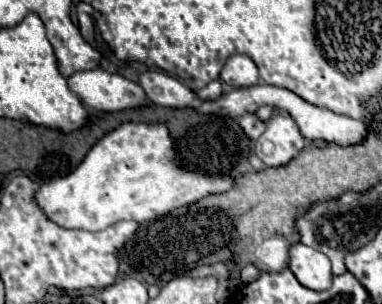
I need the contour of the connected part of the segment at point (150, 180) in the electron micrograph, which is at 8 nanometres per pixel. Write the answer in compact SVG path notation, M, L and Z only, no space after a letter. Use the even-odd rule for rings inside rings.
M129 121L129 123L121 123L117 129L109 131L101 141L97 141L97 143L89 149L89 153L85 155L85 159L81 161L81 165L79 165L73 173L69 173L69 175L65 175L65 177L59 177L59 179L53 179L53 181L49 181L49 183L43 183L41 189L39 189L39 193L35 195L35 199L37 199L39 207L47 213L47 217L51 217L51 221L55 221L57 225L63 225L63 227L67 227L67 229L101 231L101 229L109 227L111 223L123 221L123 219L133 219L133 221L137 221L137 223L153 221L155 217L165 215L167 211L179 209L179 207L183 207L183 205L197 203L197 201L201 201L203 197L207 197L209 193L223 193L223 191L229 191L229 189L235 185L235 177L237 177L237 173L233 173L233 175L217 175L217 177L215 177L215 175L205 175L205 173L201 173L201 171L191 171L191 169L187 169L187 167L181 167L181 163L179 163L179 159L177 159L177 151L175 151L175 139L171 137L169 127L167 127L165 123L131 123L131 121Z

